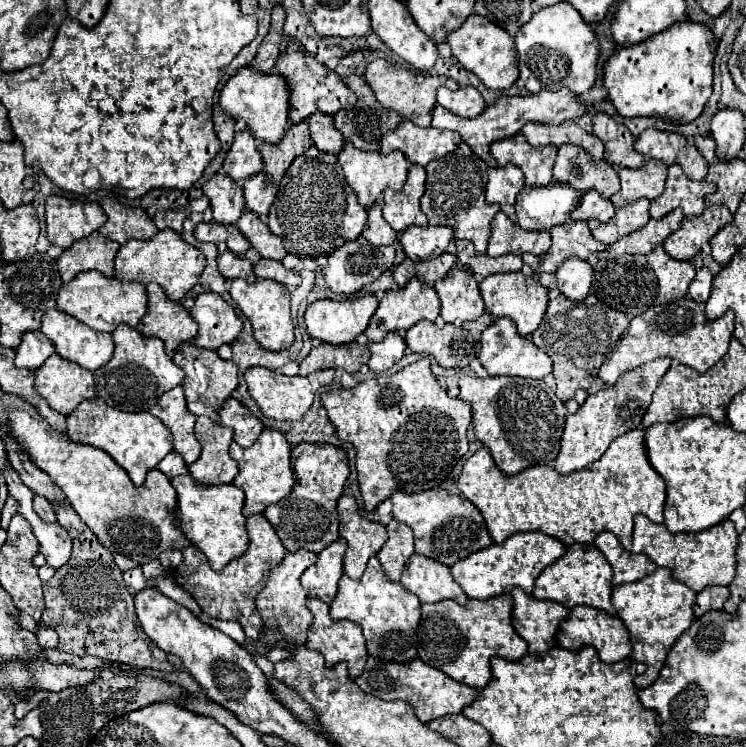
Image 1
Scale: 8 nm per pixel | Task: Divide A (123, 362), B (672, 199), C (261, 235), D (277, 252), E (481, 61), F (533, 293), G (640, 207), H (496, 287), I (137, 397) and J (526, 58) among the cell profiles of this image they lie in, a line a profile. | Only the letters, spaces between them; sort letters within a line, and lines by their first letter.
A I
B
C D
E
F H
G
J

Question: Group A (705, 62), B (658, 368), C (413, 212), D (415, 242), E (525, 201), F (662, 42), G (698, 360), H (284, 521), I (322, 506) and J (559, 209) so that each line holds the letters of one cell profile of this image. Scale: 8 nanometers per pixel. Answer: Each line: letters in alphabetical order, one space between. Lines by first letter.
A F
B
C
D
E J
G
H I

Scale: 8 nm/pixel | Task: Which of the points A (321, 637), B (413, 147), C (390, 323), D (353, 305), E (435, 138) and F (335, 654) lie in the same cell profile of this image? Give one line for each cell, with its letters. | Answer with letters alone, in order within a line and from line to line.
A F
B E
C
D

